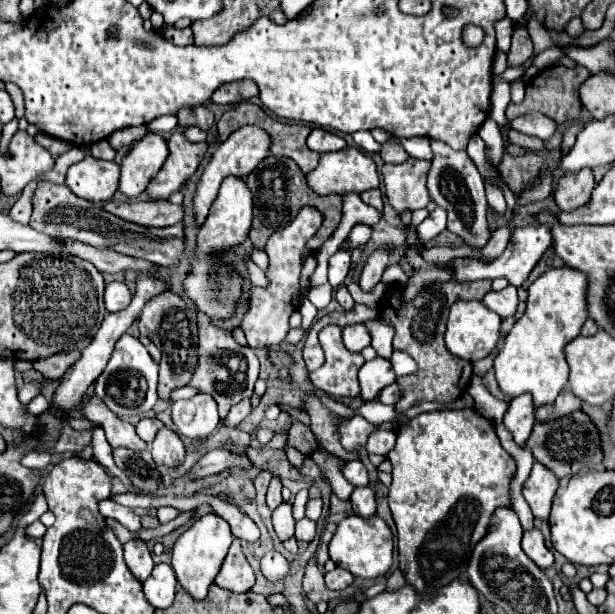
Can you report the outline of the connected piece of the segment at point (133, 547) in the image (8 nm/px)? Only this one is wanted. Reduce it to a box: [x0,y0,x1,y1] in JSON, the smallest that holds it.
[124,540,154,582]

